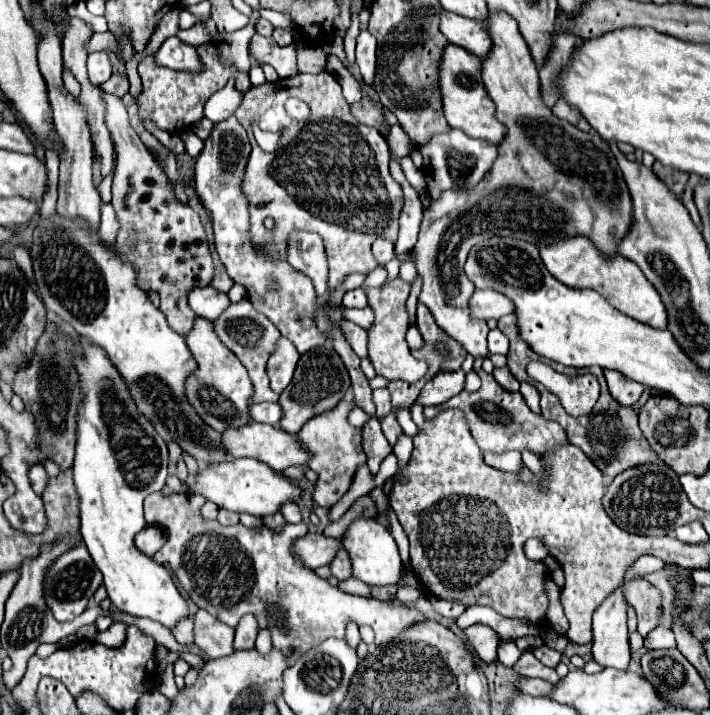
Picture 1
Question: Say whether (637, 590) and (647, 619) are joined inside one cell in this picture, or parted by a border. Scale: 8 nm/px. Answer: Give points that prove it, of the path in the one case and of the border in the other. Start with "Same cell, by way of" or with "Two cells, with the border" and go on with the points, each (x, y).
Same cell, by way of (641, 605)

